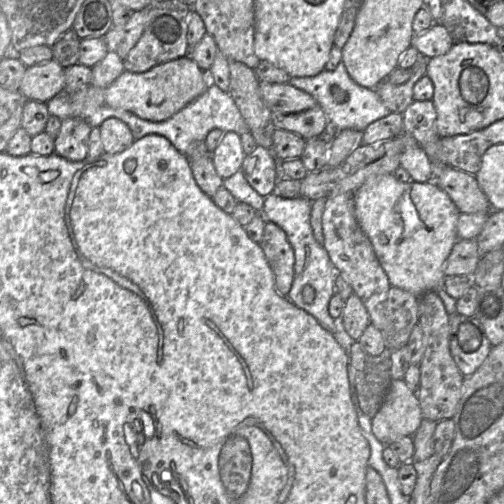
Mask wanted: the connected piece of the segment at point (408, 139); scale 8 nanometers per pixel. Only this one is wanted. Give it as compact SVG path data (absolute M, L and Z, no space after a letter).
M400 134L404 140L404 150L400 156L400 167L406 169L415 182L433 181L432 164L419 143L409 134Z

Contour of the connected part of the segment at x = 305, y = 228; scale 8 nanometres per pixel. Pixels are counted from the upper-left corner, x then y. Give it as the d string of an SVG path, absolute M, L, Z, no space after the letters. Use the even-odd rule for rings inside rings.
M242 170L223 179L223 187L233 195L237 202L244 202L251 205L259 213L262 213L266 221L277 224L285 231L295 255L294 280L286 297L296 306L315 317L324 328L333 334L340 331L339 320L332 318L328 309L329 301L336 293L335 279L337 276L337 268L332 263L327 250L317 242L313 235L310 222L313 201L302 196L283 198L274 193L263 197L251 187ZM306 285L310 285L315 289L315 299L311 301L312 303L305 303L302 299L302 289Z

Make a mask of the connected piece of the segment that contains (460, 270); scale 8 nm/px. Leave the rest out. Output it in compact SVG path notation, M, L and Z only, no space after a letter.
M476 239L457 240L446 260L444 274L471 277L480 259Z

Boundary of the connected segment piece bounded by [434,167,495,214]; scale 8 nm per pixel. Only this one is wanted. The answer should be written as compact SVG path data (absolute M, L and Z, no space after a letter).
M445 167L439 176L435 176L434 181L443 191L445 191L456 205L460 213L473 214L473 213L486 213L495 211L491 209L488 199L484 192L481 190L475 175L461 171L453 167Z

